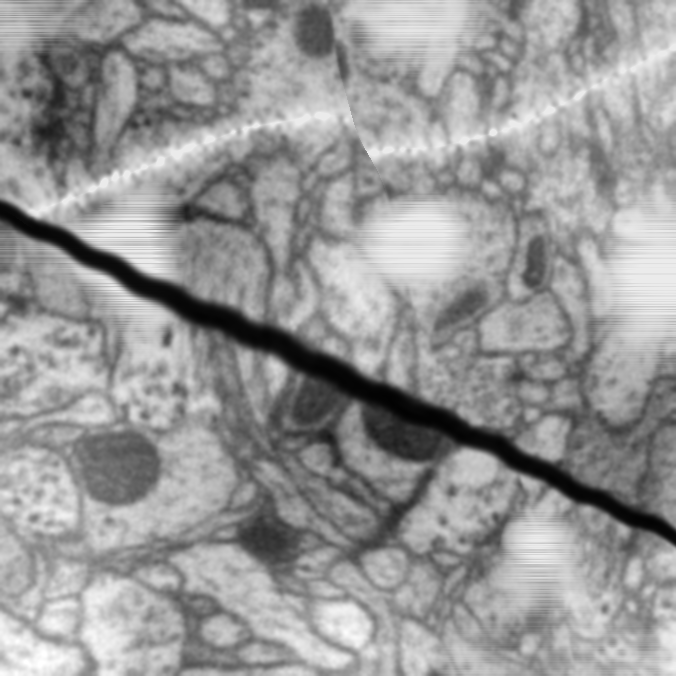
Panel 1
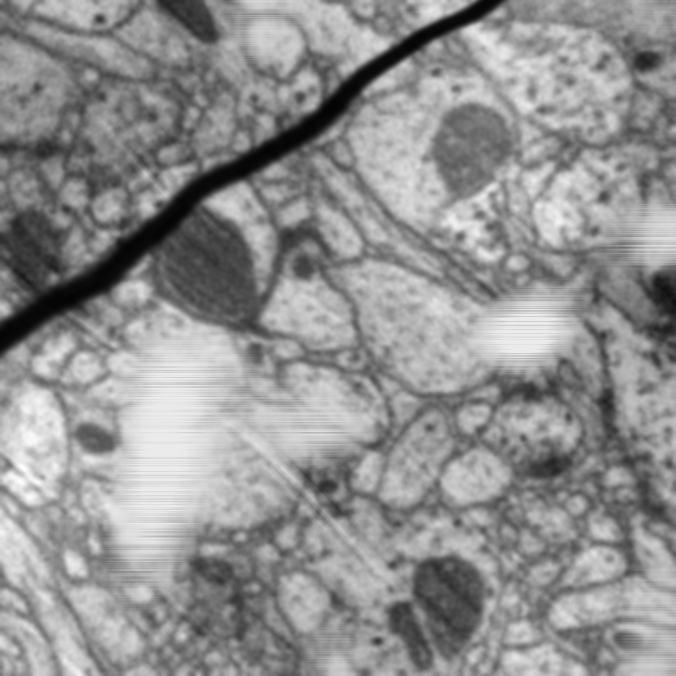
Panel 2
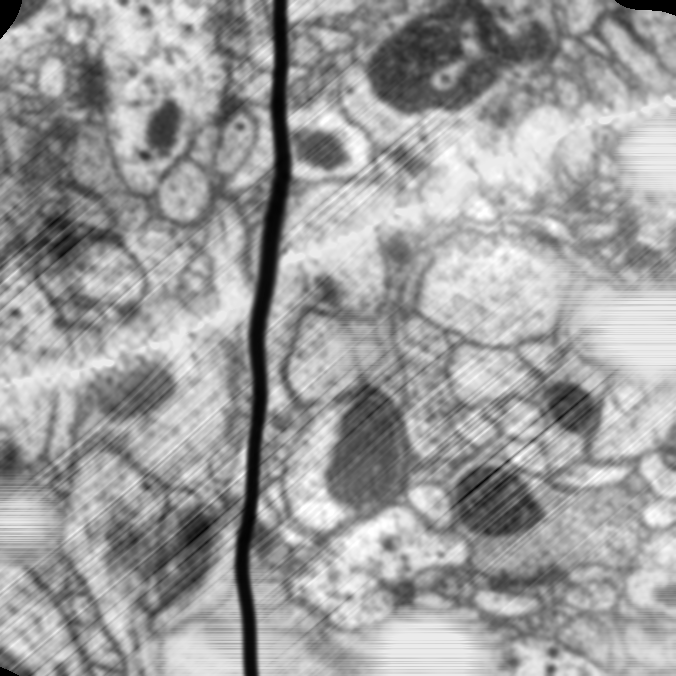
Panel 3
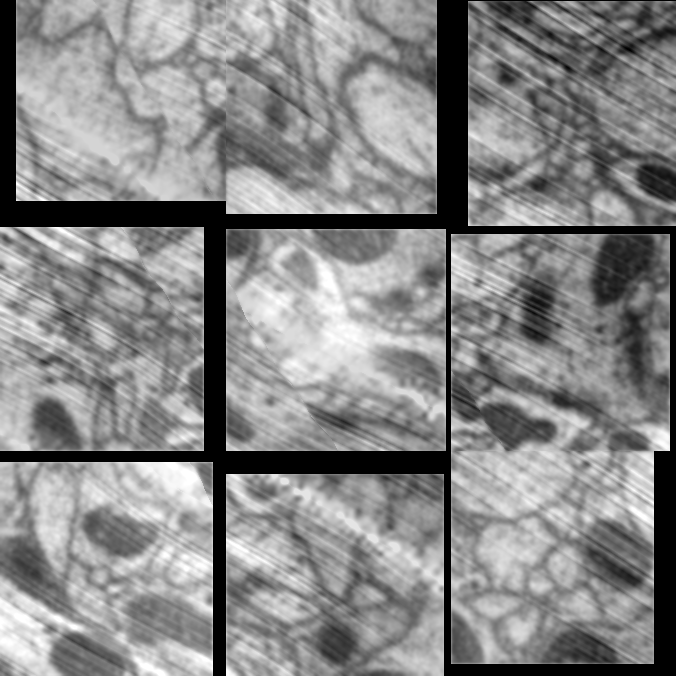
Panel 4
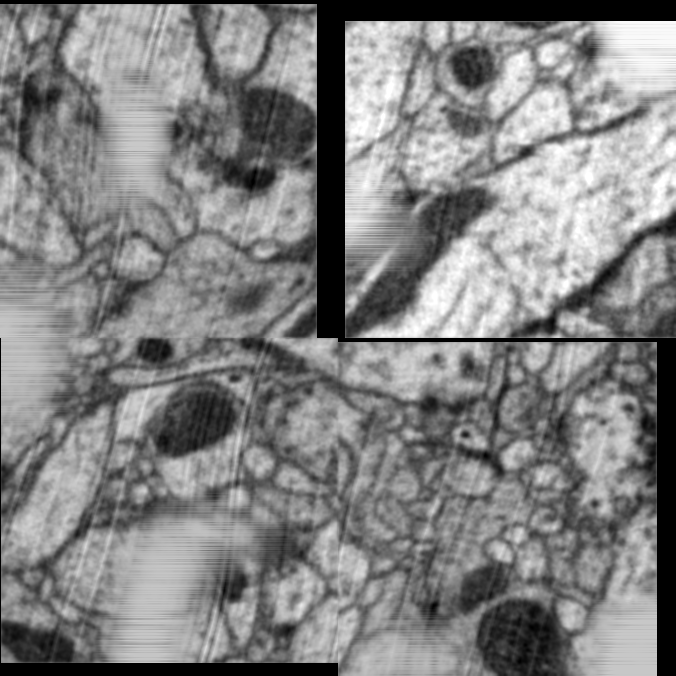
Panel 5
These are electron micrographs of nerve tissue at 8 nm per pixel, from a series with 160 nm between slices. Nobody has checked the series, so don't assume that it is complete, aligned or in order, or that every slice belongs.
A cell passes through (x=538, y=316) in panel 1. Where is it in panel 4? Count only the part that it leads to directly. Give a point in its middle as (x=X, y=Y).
(x=509, y=552)

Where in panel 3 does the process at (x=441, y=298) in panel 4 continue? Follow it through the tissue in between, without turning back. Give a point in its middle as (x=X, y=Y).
(x=491, y=602)

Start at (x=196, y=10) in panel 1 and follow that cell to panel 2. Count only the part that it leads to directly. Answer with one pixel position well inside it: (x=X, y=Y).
(x=632, y=597)

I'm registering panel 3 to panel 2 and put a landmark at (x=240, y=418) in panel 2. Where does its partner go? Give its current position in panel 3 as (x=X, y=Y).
(x=447, y=322)

